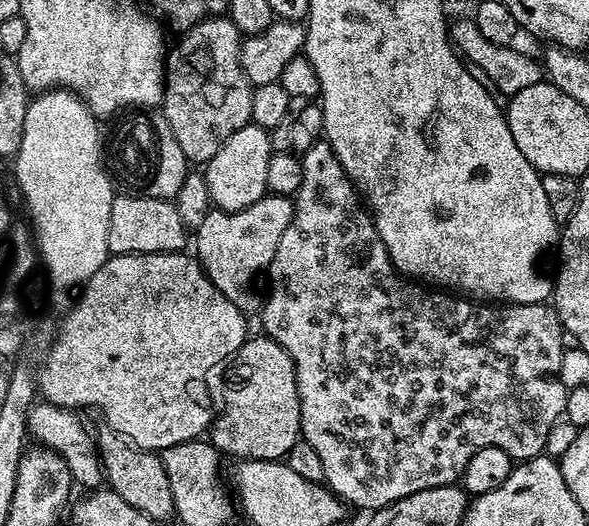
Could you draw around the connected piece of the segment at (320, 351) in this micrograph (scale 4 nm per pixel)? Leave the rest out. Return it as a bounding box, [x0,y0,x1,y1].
[261,138,569,510]

